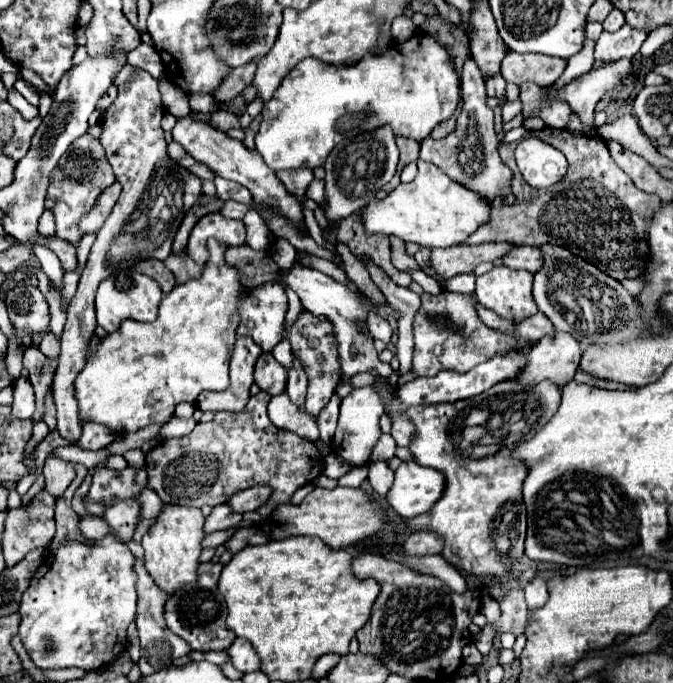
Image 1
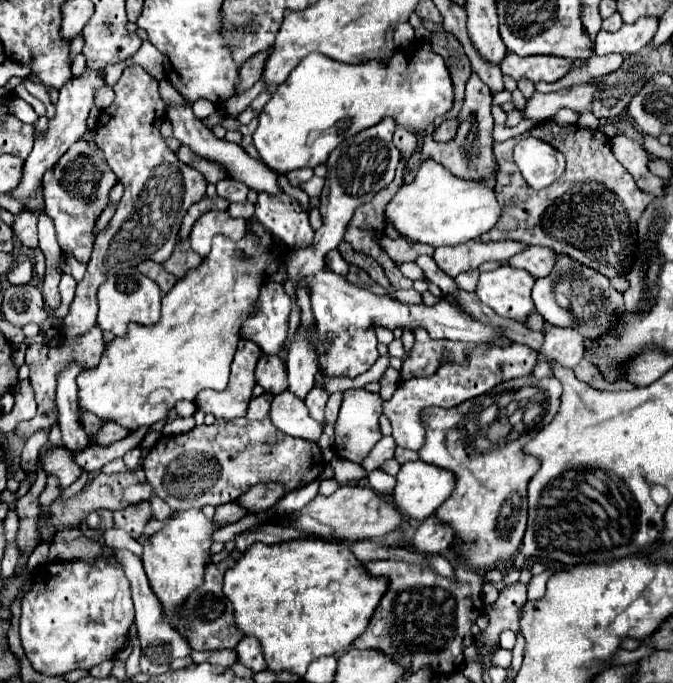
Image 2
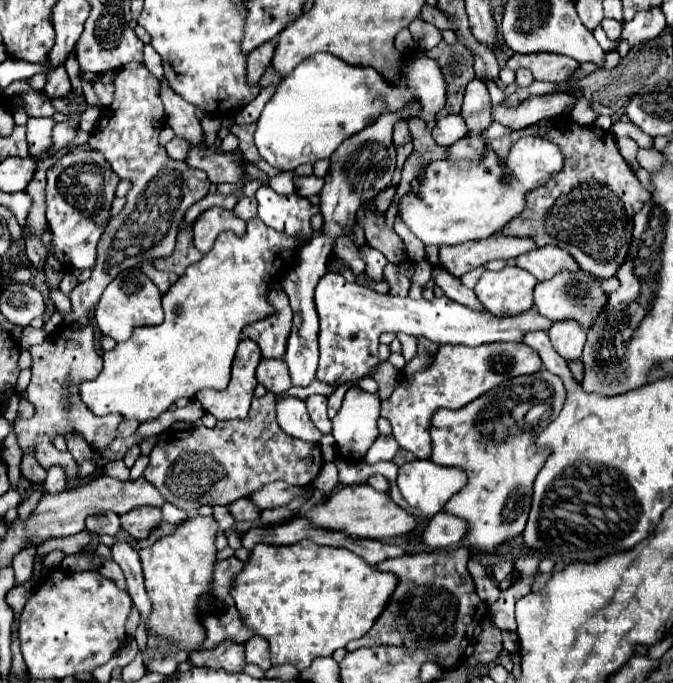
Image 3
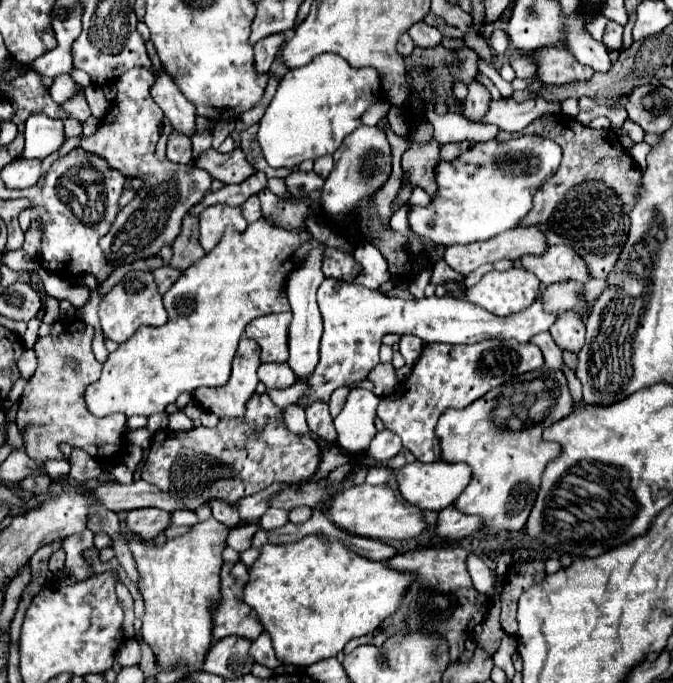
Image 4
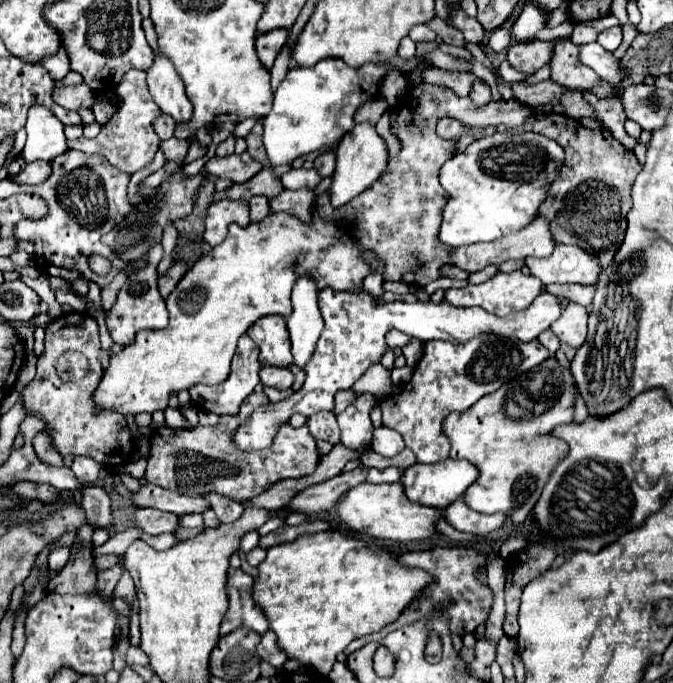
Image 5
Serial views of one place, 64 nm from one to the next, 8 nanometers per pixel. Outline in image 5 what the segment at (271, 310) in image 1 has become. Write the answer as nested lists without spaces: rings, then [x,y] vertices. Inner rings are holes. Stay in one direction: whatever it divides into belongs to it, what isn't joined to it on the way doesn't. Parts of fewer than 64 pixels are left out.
[[[264,316],[246,332],[260,348],[260,364],[288,368],[292,366],[290,336],[282,316]]]

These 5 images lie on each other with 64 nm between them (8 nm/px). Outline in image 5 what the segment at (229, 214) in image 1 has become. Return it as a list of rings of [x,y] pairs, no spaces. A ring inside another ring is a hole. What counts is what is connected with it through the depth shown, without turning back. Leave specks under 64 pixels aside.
[[[254,196],[254,198],[250,200],[250,218],[252,218],[254,222],[262,222],[268,214],[270,214],[270,204],[268,204],[268,198]]]

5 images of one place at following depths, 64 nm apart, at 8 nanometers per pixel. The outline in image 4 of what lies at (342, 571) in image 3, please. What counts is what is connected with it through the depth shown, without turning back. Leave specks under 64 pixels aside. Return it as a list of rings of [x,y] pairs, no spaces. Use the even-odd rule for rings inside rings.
[[[310,534],[292,544],[266,544],[262,546],[260,558],[250,568],[250,582],[244,588],[244,602],[258,614],[264,630],[272,636],[276,656],[284,664],[312,666],[320,660],[336,656],[352,638],[374,632],[386,616],[398,610],[402,592],[414,584],[414,576],[386,568],[386,562],[368,560],[342,542],[322,540],[318,534]]]

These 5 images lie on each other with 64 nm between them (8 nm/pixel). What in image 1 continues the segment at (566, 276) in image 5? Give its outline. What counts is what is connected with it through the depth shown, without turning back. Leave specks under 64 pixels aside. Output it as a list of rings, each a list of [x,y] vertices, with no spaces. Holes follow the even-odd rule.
[[[516,246],[510,254],[506,254],[502,258],[502,262],[508,266],[508,268],[524,268],[532,274],[536,274],[542,264],[544,264],[544,256],[542,256],[542,250],[540,248],[534,248],[534,246]]]

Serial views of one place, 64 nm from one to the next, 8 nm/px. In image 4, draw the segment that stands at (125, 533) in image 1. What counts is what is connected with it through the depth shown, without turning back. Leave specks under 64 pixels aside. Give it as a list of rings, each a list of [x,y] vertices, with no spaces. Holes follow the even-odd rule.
[[[142,508],[126,514],[126,526],[130,532],[138,534],[144,540],[156,538],[170,526],[170,512],[162,512],[156,508]]]

